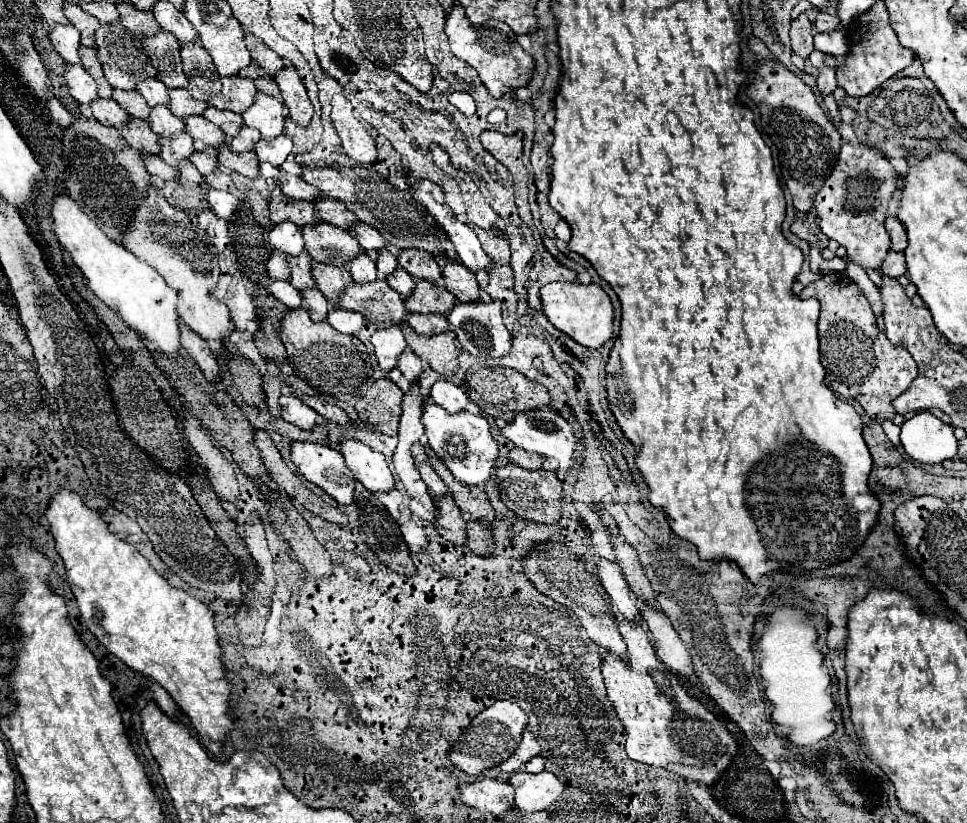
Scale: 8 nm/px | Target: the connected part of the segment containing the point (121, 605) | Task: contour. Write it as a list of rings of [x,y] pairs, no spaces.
[[[66,488],[58,490],[48,502],[46,518],[50,522],[50,532],[56,540],[56,552],[66,566],[70,590],[78,600],[80,614],[88,630],[106,646],[108,652],[118,656],[128,668],[156,680],[190,718],[194,730],[202,740],[201,744],[208,748],[213,756],[224,757],[221,752],[222,740],[226,738],[234,722],[228,716],[234,692],[224,680],[218,634],[212,620],[214,614],[188,592],[170,586],[130,542],[108,530],[108,524],[102,520],[102,514],[98,510],[90,510],[82,502],[78,492]]]

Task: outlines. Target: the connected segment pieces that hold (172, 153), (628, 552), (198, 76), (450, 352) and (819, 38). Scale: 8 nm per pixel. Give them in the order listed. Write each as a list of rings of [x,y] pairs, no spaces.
[[[184,132],[184,134],[178,134],[178,136],[172,136],[172,138],[160,138],[160,144],[162,144],[162,152],[160,152],[160,158],[178,168],[178,164],[182,160],[186,160],[192,152],[194,152],[194,144],[192,144],[192,138]]]
[[[602,514],[602,522],[610,528],[610,532],[614,534],[612,536],[612,544],[614,544],[614,552],[616,552],[616,560],[632,588],[632,592],[638,596],[638,600],[642,602],[650,602],[652,606],[658,606],[658,600],[654,598],[654,590],[646,578],[646,572],[644,572],[644,566],[638,562],[638,554],[636,550],[618,534],[618,528],[616,528],[616,522],[608,516],[608,514]]]
[[[188,42],[188,44],[180,44],[180,56],[182,56],[182,64],[184,64],[184,74],[188,76],[190,84],[188,84],[188,92],[196,98],[206,102],[208,106],[220,108],[220,110],[232,110],[232,112],[246,112],[252,102],[254,102],[254,94],[258,92],[254,82],[250,78],[240,78],[240,76],[218,76],[214,72],[214,64],[212,58],[208,54],[206,48],[202,48],[198,42]]]
[[[402,324],[402,332],[406,336],[408,346],[412,348],[412,352],[422,358],[430,368],[434,368],[436,372],[444,374],[444,376],[452,376],[458,370],[458,354],[460,350],[448,342],[442,344],[442,334],[434,336],[434,338],[424,338],[418,336],[408,324]]]
[[[832,30],[832,32],[824,32],[824,34],[816,34],[814,48],[822,50],[826,54],[832,54],[832,56],[846,54],[846,50],[850,48],[848,38],[846,38],[846,30]]]

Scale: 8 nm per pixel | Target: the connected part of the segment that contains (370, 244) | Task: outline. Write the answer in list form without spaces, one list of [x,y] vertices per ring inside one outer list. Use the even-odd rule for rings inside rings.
[[[356,222],[354,226],[352,226],[352,230],[356,232],[356,238],[358,238],[358,242],[360,242],[360,246],[366,250],[366,252],[370,252],[370,250],[382,250],[382,246],[386,246],[386,240],[378,234],[378,230],[374,230],[374,228],[370,228],[368,224],[364,224],[364,222]]]

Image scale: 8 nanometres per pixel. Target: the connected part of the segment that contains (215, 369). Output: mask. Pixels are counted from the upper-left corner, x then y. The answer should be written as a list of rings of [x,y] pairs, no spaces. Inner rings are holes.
[[[180,324],[180,330],[182,330],[182,346],[184,346],[184,350],[194,358],[194,362],[204,372],[208,382],[220,384],[220,380],[222,380],[220,378],[220,364],[218,364],[216,356],[212,354],[210,346],[198,334],[194,334],[186,324]]]

